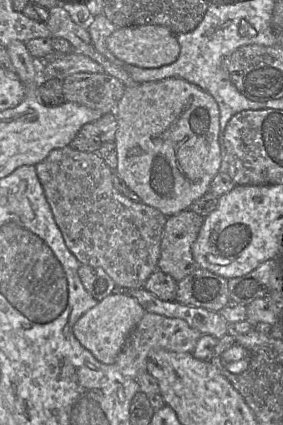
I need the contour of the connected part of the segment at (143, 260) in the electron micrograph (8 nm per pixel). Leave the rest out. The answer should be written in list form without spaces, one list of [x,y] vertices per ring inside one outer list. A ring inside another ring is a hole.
[[[66,146],[52,150],[35,167],[66,246],[80,264],[101,267],[118,287],[143,288],[149,276],[158,268],[167,216],[122,195],[113,185],[114,171],[97,152],[83,152]]]

